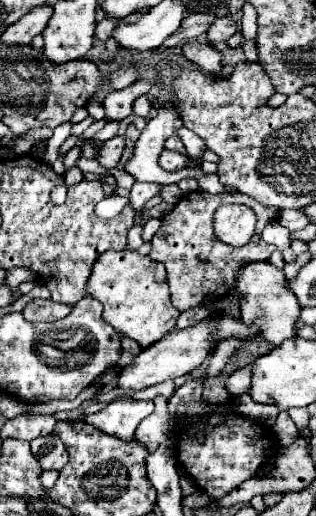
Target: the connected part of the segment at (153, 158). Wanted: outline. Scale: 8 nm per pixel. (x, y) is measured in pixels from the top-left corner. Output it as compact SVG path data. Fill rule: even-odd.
M160 107L158 115L146 123L146 129L136 141L134 157L130 157L126 163L126 173L130 173L136 181L154 181L160 185L170 185L186 179L184 171L168 173L158 165L158 155L164 149L165 140L180 127L182 123L176 109Z

